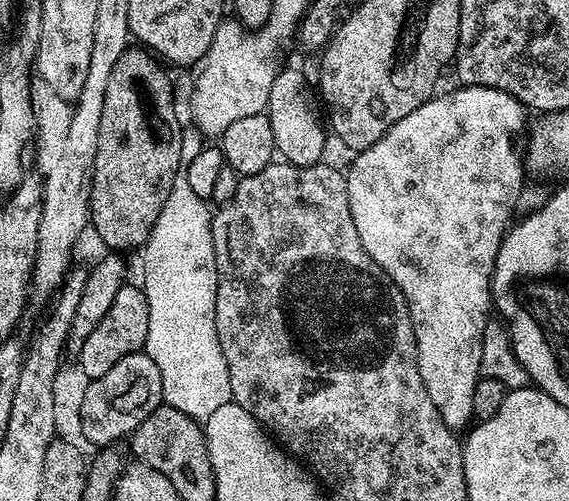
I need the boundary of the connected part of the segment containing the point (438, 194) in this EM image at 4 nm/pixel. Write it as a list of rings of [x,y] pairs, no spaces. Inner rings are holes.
[[[461,85],[459,89],[452,90],[449,94],[437,93],[429,98],[426,104],[414,108],[410,116],[402,116],[402,120],[398,120],[398,124],[390,127],[373,146],[359,151],[353,157],[356,159],[353,160],[352,167],[347,167],[346,170],[350,216],[354,216],[354,228],[358,228],[358,240],[362,240],[362,248],[366,248],[368,255],[388,273],[389,280],[402,292],[412,317],[412,327],[416,337],[416,367],[422,376],[422,384],[426,384],[426,392],[430,392],[430,400],[434,400],[434,408],[438,408],[444,423],[457,432],[463,431],[473,421],[474,388],[482,377],[480,373],[482,336],[486,324],[490,321],[494,264],[500,241],[510,225],[508,217],[513,217],[515,200],[526,185],[526,162],[521,155],[520,158],[516,155],[516,138],[512,135],[523,128],[526,107],[514,96],[494,88]]]

